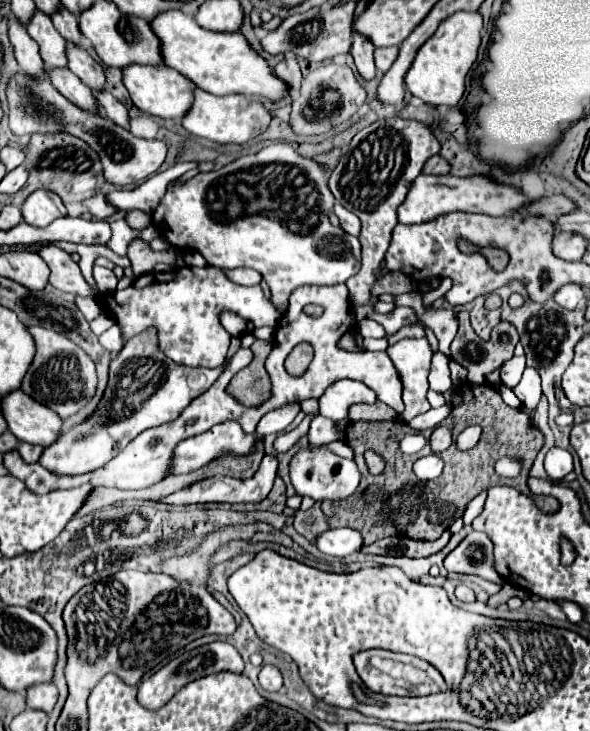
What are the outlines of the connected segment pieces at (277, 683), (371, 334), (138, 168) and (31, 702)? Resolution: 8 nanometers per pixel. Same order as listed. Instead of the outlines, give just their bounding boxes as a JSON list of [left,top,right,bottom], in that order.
[[258,666,282,692],[358,322,386,338],[8,72,166,184],[26,682,58,714]]

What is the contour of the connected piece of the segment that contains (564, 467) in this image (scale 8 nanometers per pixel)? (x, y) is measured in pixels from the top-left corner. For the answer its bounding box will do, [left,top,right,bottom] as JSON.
[544,448,572,482]

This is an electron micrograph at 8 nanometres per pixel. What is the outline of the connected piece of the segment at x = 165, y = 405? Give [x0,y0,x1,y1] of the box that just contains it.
[40,330,222,474]

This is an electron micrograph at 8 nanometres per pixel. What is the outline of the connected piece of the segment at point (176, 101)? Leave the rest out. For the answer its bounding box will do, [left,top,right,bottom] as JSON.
[122,64,194,120]

